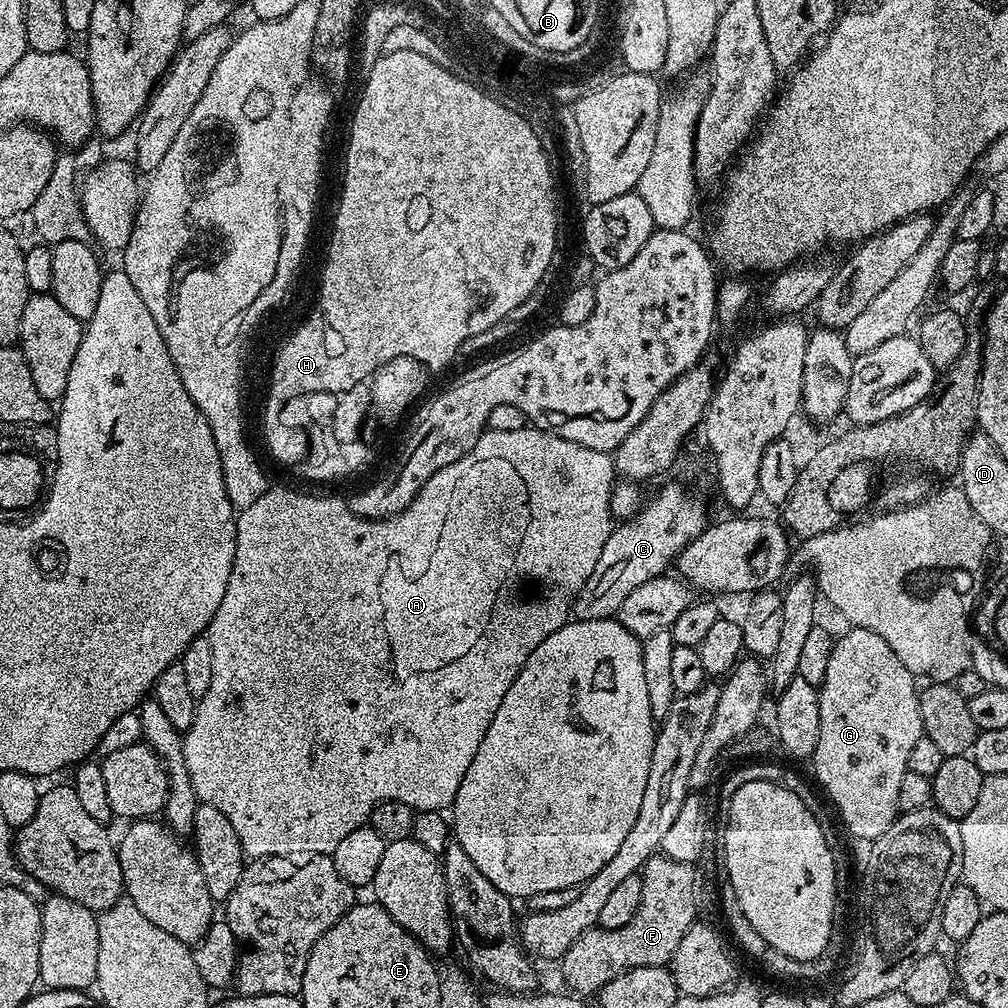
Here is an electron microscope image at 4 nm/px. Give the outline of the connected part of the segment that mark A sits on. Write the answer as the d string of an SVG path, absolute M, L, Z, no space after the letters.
M526 426L522 430L498 430L497 432L485 430L478 438L474 450L458 462L450 462L450 466L439 468L431 478L422 486L422 490L406 506L406 510L399 512L397 516L388 516L384 520L363 520L358 514L354 514L348 508L347 499L339 500L336 496L307 496L304 492L295 492L292 488L269 487L268 491L258 498L251 506L239 509L236 517L236 553L234 554L234 566L230 570L230 582L226 586L226 598L222 598L222 606L218 606L218 614L208 624L206 633L210 642L210 650L214 653L210 677L210 687L206 694L198 697L194 722L190 722L184 738L184 761L186 770L190 774L190 786L194 786L194 794L199 803L206 806L214 806L214 810L222 810L226 818L230 818L230 826L234 826L234 834L238 834L238 842L242 846L245 857L263 858L266 856L291 856L299 858L314 852L326 852L331 854L346 838L346 834L365 827L369 823L371 814L382 802L406 802L416 812L444 812L451 809L454 798L458 794L458 786L462 786L462 778L466 774L470 762L474 762L474 754L478 754L478 746L482 746L482 738L486 738L486 730L490 722L494 722L494 714L498 706L502 706L502 698L506 698L506 690L514 686L514 678L526 666L526 658L554 634L562 625L569 623L572 604L580 595L580 587L590 578L594 571L594 565L602 554L602 547L606 546L606 539L610 538L614 527L612 511L612 490L614 487L614 460L607 452L590 450L578 442L570 442L553 432L545 432L539 426Z

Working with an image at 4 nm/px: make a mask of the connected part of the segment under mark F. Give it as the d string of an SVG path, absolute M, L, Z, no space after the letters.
M663 854L651 856L644 864L639 873L642 882L642 902L638 906L638 914L626 922L626 926L618 926L618 930L595 927L586 930L570 950L559 961L558 967L564 975L564 980L569 984L573 993L581 997L588 998L588 995L598 994L608 984L612 983L616 977L642 966L658 966L659 968L671 965L674 950L678 950L678 942L686 938L686 930L690 930L692 924L697 923L698 914L701 915L700 903L706 891L704 880L700 877L699 867L696 864L678 862L674 858Z

